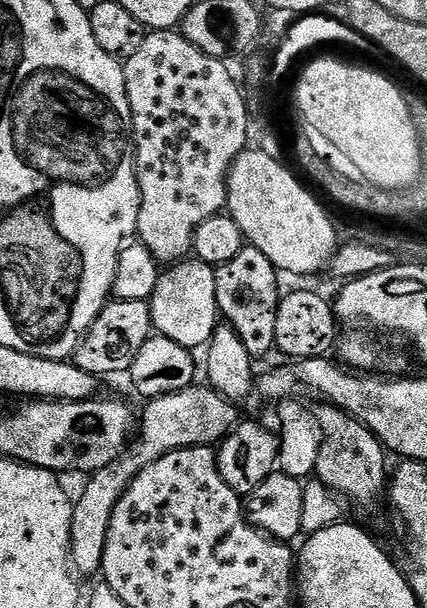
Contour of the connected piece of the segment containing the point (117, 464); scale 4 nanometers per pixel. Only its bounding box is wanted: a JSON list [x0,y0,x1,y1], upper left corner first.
[70,386,240,577]

